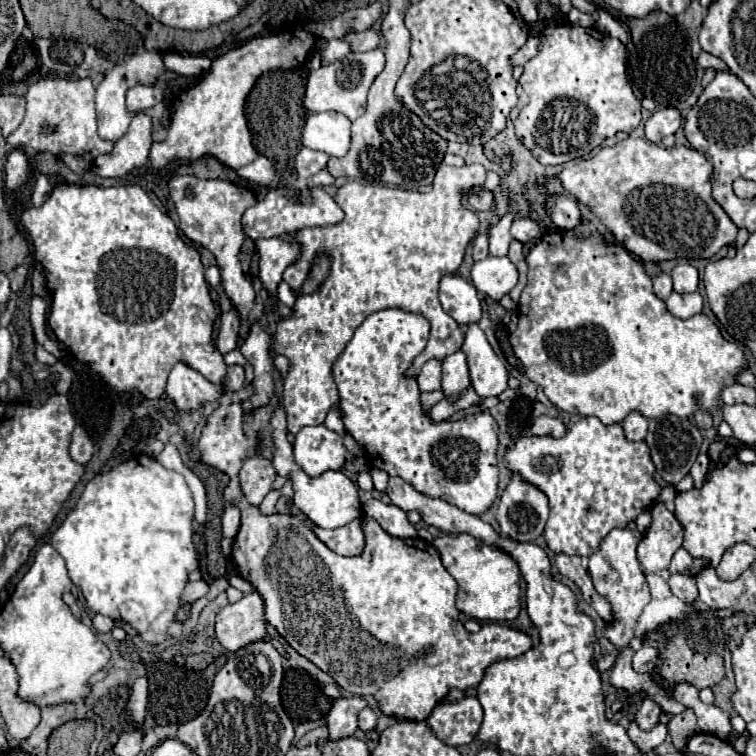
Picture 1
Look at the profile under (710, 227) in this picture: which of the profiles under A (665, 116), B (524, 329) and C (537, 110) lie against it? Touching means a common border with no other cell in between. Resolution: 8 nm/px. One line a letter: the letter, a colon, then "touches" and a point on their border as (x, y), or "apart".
A: touches (652, 141)
B: touches (630, 252)
C: touches (583, 157)

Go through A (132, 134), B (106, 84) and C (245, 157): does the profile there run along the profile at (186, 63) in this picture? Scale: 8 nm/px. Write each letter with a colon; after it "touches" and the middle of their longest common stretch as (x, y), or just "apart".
A: apart
B: touches (163, 62)
C: touches (207, 69)

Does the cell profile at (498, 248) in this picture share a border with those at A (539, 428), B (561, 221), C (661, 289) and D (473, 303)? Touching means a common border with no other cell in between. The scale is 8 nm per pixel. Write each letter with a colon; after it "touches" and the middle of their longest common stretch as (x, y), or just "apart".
A: apart
B: apart
C: apart
D: apart

